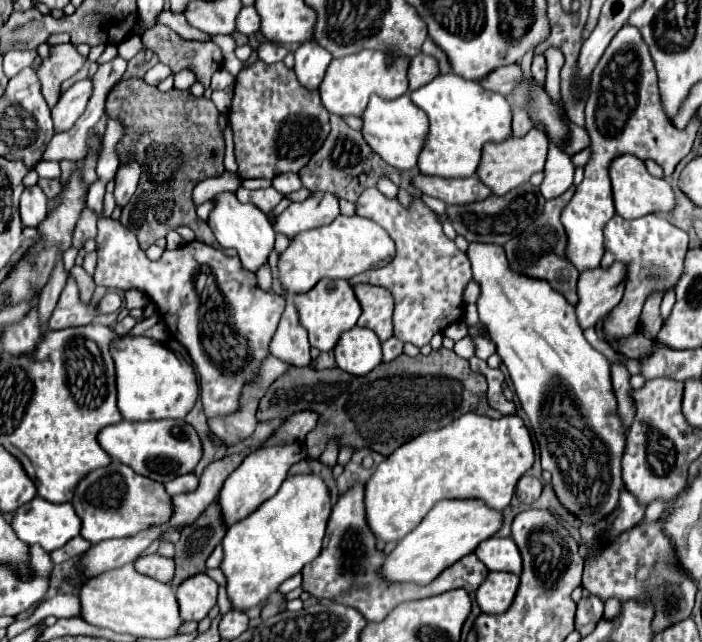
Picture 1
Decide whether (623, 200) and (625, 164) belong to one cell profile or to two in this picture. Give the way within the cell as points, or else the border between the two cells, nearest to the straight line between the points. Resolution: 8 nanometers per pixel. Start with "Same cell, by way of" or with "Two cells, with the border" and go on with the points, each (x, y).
Same cell, by way of (626, 182)

